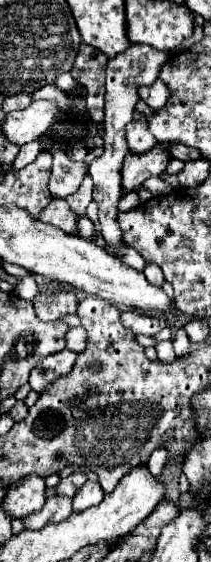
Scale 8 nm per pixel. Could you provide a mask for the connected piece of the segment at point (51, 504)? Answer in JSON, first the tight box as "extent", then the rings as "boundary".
{"extent":[23,495,73,529],"boundary":[[[53,495],[45,501],[43,509],[37,511],[37,515],[29,515],[29,519],[23,519],[27,529],[41,529],[49,523],[59,523],[65,521],[71,511],[73,511],[73,501],[69,497],[61,497],[61,495]]]}

